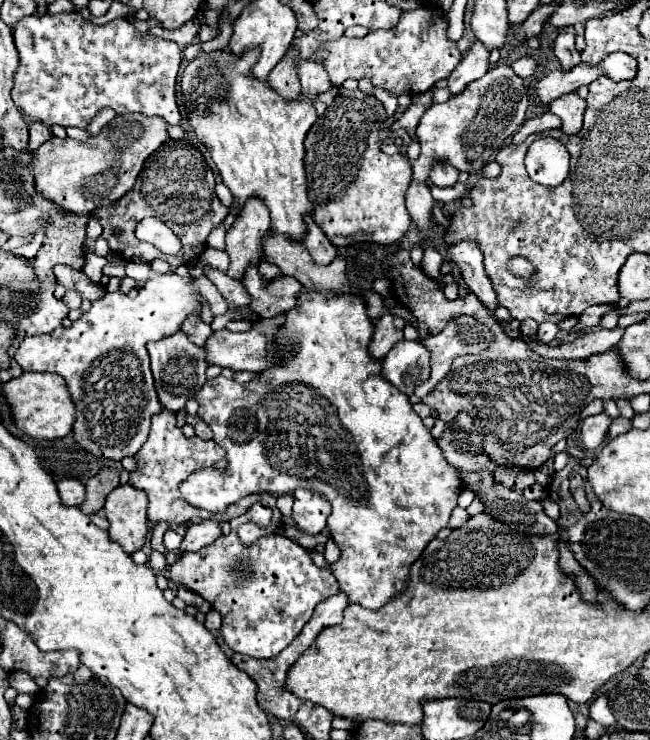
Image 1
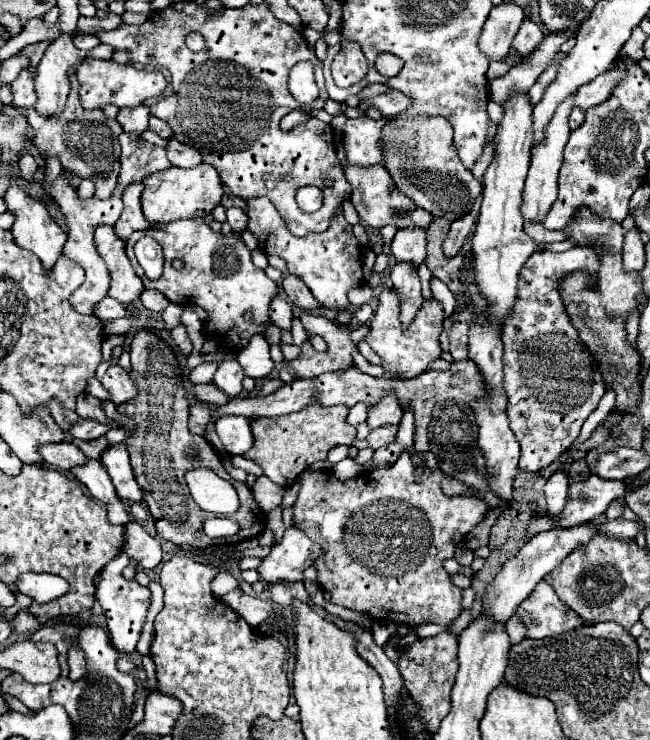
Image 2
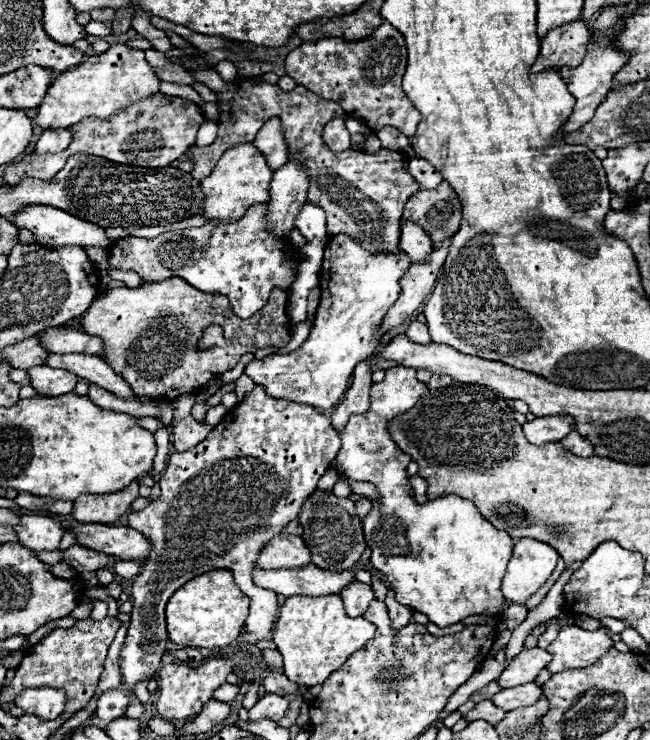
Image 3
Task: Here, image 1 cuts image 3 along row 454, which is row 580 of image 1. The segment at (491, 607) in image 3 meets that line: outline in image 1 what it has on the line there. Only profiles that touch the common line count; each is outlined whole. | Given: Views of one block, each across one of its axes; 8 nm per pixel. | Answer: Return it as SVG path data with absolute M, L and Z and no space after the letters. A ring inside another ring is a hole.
M302 292L298 296L298 304L294 310L286 312L286 326L278 332L278 342L294 342L298 346L298 354L294 358L286 360L286 366L278 366L274 370L264 370L260 372L252 382L241 384L233 379L228 379L219 375L214 379L207 380L206 383L196 392L194 400L200 404L198 416L210 426L214 432L214 442L226 450L228 456L228 466L224 470L197 470L193 472L182 484L179 490L196 508L204 508L212 514L224 512L226 506L234 504L236 500L248 496L248 494L258 494L258 492L268 492L268 494L288 494L294 492L296 488L306 488L322 494L332 502L332 514L328 518L328 528L332 540L338 544L342 556L338 562L332 564L332 574L338 580L340 592L346 594L348 602L356 602L362 608L380 608L386 602L390 602L398 592L404 592L408 586L410 578L410 566L412 562L422 554L426 544L438 534L438 530L448 526L450 514L458 504L458 496L462 492L462 482L460 482L460 472L446 462L442 450L438 448L436 440L432 438L430 430L422 424L422 418L412 410L412 404L408 402L408 396L402 394L400 390L394 390L384 378L382 378L382 364L380 360L372 360L368 354L368 344L374 334L374 324L366 314L366 304L360 296L354 294L344 294L344 296L334 296L334 294L320 294L320 292ZM400 444L404 444L404 450L396 450Z

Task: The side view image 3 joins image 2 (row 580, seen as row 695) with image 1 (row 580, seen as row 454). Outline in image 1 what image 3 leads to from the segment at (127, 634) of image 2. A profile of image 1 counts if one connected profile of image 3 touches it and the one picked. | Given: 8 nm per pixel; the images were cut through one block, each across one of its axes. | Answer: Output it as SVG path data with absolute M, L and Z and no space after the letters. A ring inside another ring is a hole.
M236 530L236 538L230 534L220 536L216 542L212 542L210 546L204 546L198 552L184 552L168 568L168 572L170 572L170 580L176 586L184 586L200 594L206 602L214 606L216 612L220 612L222 616L220 634L234 652L254 656L254 658L266 658L266 660L278 656L300 634L300 630L310 620L318 602L338 594L336 578L328 570L318 568L312 562L308 550L304 550L302 546L298 546L296 542L280 534L262 536L254 544L246 546L240 542L238 530Z

